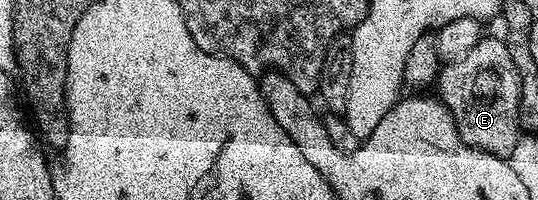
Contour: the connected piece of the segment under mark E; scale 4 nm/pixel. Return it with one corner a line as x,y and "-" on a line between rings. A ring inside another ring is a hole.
490,34
483,35
480,42
476,42
476,46
472,46
472,50
468,50
468,54
464,54
464,58
460,58
460,62
452,62
445,65
438,73
436,81
436,96
442,101
442,105
449,110
452,118
456,122
456,130
460,134
460,138
470,148
478,148
482,152
487,152
493,156
500,156
508,158
512,154
512,150
516,150
516,142
520,135
520,127
518,124
518,107
520,106
520,78
517,76
515,63
512,62
511,55
508,54
508,49
502,38
490,36

